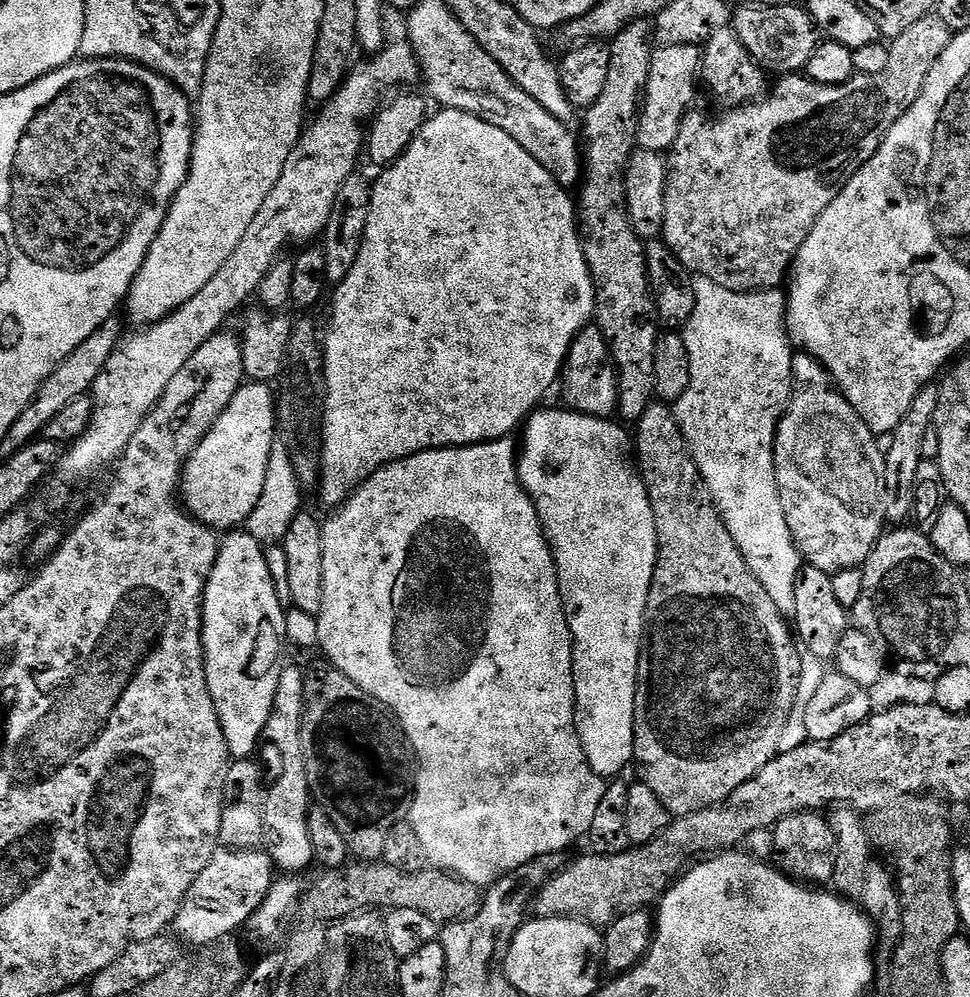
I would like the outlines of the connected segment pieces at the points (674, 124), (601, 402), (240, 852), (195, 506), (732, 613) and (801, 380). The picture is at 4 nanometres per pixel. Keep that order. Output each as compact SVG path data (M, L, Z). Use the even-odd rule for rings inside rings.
M660 44L650 58L650 74L646 78L644 103L640 106L637 145L651 152L667 153L678 138L678 130L693 107L700 74L702 52L697 45L666 46ZM692 104L692 105L691 105Z
M595 326L583 328L574 337L564 359L564 367L560 370L559 383L564 384L563 403L571 411L581 412L583 416L601 418L612 418L617 415L620 378L616 374L616 364L612 360L608 343L600 328Z
M221 847L208 859L202 874L194 878L190 890L186 890L186 898L176 912L175 935L188 946L215 945L220 942L215 940L220 940L247 925L249 918L256 913L272 888L273 879L274 865L267 851Z
M245 382L230 406L200 439L180 471L178 495L195 520L213 530L236 530L256 506L265 483L266 466L278 438L276 397L264 382Z
M653 402L649 404L646 411L642 414L642 418L635 421L634 428L636 428L636 436L634 432L634 463L640 473L642 482L646 486L646 494L650 498L650 510L654 514L654 526L656 527L656 565L654 566L654 578L652 579L650 594L648 595L646 610L644 611L644 636L640 640L638 678L636 679L636 697L634 698L634 764L635 767L640 767L639 779L642 783L650 786L650 790L654 790L654 794L658 794L658 798L662 801L662 806L666 806L666 810L675 818L686 814L694 814L694 810L706 810L706 806L714 806L718 802L730 798L730 794L734 794L734 790L738 790L738 786L742 786L742 782L750 782L750 778L754 778L754 774L758 774L758 770L762 770L762 766L766 766L778 755L778 737L782 734L782 730L790 718L790 710L794 706L794 698L796 697L796 687L800 677L801 649L798 647L797 639L790 631L786 617L778 610L778 606L774 606L774 601L770 599L770 594L766 594L766 589L762 587L762 582L758 582L758 578L754 578L750 566L746 566L746 558L742 558L742 550L738 550L734 538L730 538L730 530L726 530L726 526L710 498L710 490L706 486L706 482L702 478L694 458L688 453L688 444L684 441L684 435L676 421L675 411L667 403Z
M813 356L792 357L792 387L794 389L780 425L776 427L776 481L786 514L786 526L794 538L801 557L811 567L829 574L847 568L860 568L872 547L879 542L886 528L884 519L884 452L876 445L877 433L862 422L862 418L846 402L846 398L830 383L828 372Z

